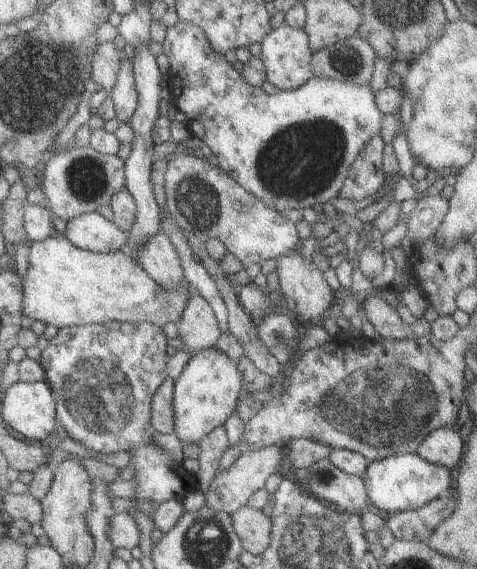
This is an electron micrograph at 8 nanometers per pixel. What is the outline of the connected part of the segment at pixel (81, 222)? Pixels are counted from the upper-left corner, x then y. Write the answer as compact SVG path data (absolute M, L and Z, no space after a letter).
M97 211L68 220L63 235L69 244L94 253L122 250L126 240L126 233Z

